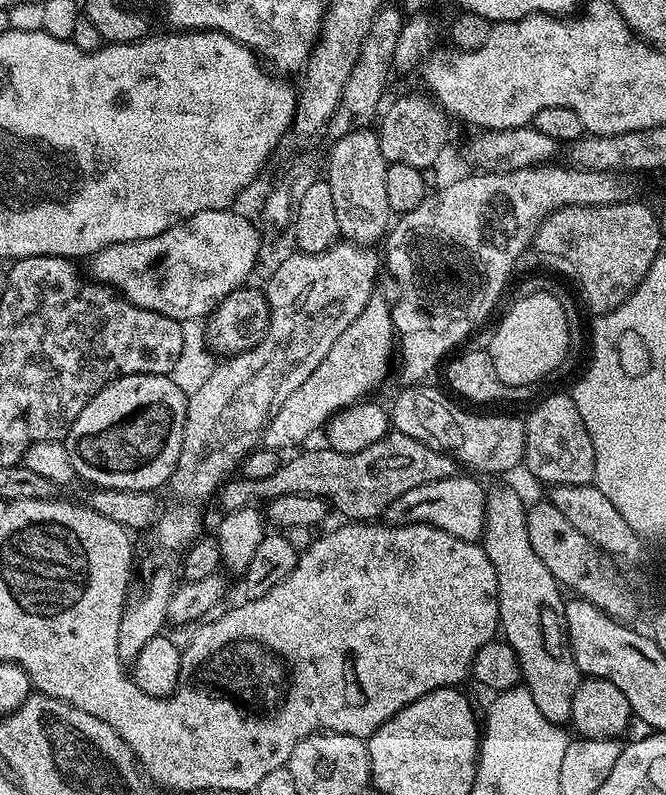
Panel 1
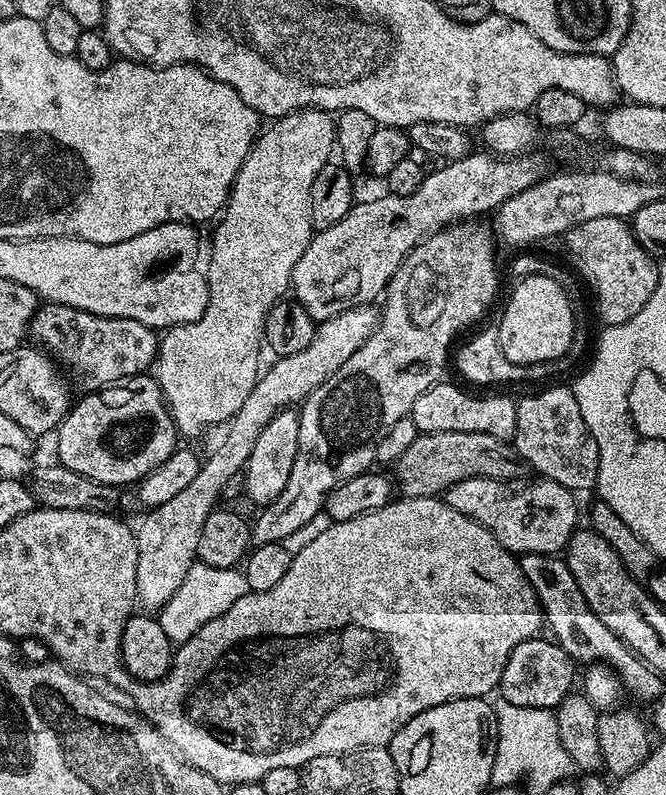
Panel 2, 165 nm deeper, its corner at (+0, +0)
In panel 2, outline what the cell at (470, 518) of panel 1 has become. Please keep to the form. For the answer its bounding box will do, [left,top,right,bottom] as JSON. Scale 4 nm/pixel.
[442,478,577,554]

